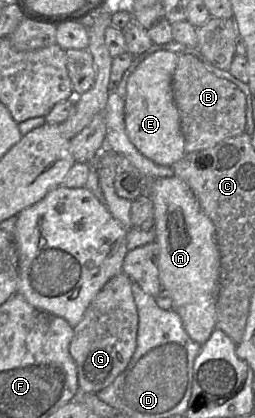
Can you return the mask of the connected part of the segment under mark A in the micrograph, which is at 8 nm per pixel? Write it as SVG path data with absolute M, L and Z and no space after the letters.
M178 176L150 179L147 193L154 206L155 241L159 245L158 269L162 290L172 298L172 310L181 317L188 335L203 345L216 328L216 303L220 283L220 251L212 220L202 210L188 184Z

